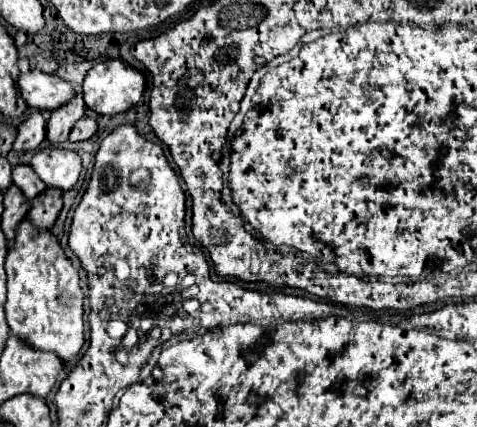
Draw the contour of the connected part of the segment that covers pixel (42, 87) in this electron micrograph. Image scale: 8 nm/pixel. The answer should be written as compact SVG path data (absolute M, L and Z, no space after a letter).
M31 69L19 75L17 87L21 91L21 97L27 101L27 105L41 111L53 111L59 105L65 105L75 95L71 83L55 75L43 73L41 69Z

